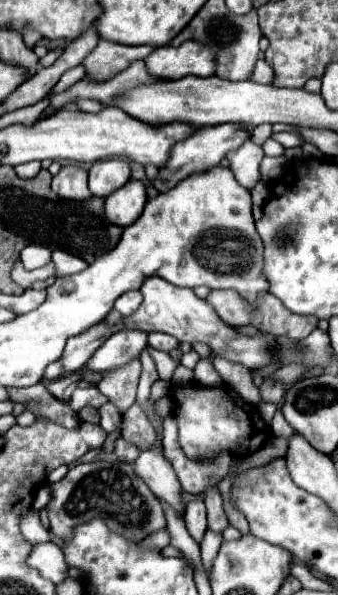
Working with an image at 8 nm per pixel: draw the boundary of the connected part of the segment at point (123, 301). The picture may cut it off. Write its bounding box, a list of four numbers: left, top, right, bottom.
[113,291,143,317]

